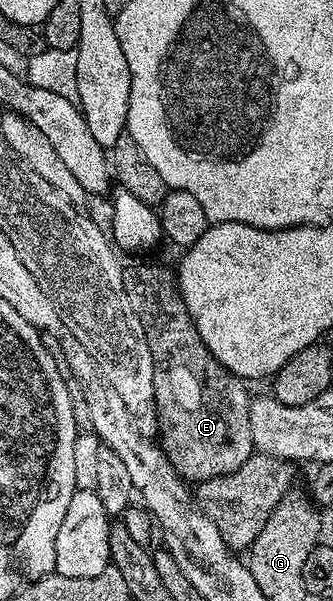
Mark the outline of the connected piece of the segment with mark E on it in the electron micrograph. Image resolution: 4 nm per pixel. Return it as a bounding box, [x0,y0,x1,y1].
[122,264,256,483]

